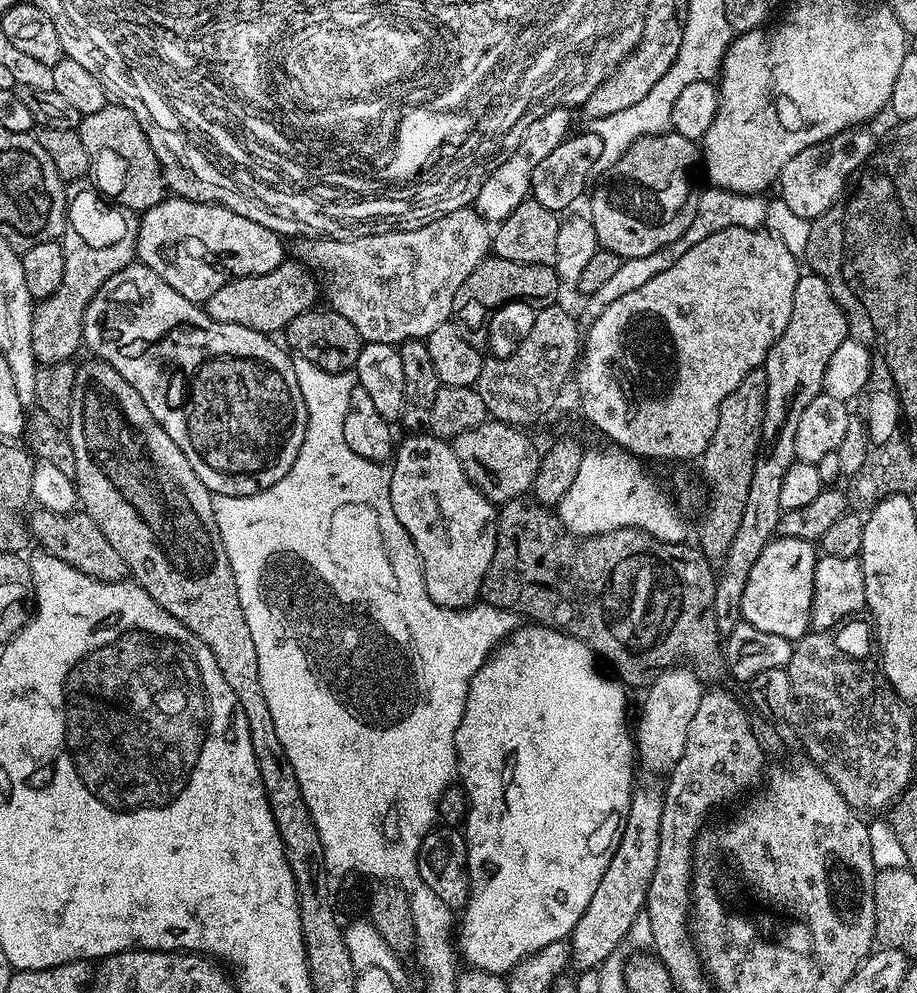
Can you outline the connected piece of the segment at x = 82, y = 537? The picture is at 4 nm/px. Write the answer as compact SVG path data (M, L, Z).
M36 510L33 516L31 513L27 517L26 523L31 539L35 543L37 540L43 551L74 566L74 570L95 580L109 582L119 582L129 575L128 567L122 562L122 554L118 554L118 550L114 550L114 546L110 546L110 542L106 542L106 534L102 534L102 530L98 530L96 523L83 510L66 514Z

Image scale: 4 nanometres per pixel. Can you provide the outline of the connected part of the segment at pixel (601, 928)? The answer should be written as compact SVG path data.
M637 787L635 791L633 791L630 810L628 811L628 817L626 818L624 829L622 830L622 838L618 842L618 850L614 850L614 858L610 858L610 866L606 866L606 874L602 874L602 882L598 882L598 890L594 890L594 898L590 898L590 906L586 906L582 918L578 918L578 926L574 926L574 930L570 937L570 960L573 965L577 964L577 969L599 969L600 965L606 962L606 958L610 958L610 954L617 951L617 949L627 941L630 926L634 926L634 918L638 918L638 914L645 911L648 903L648 891L650 890L650 878L654 878L654 866L658 866L658 834L660 833L660 823L662 822L663 805L664 794L659 787L657 789Z

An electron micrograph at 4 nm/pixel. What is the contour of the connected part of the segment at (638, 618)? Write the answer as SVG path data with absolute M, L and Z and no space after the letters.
M532 498L511 500L499 505L498 508L494 558L490 558L490 570L486 570L486 578L482 578L479 599L483 603L502 609L504 612L511 612L520 618L528 616L524 618L538 624L544 624L547 628L564 632L567 636L578 638L585 646L591 648L597 657L625 685L641 684L641 686L647 686L665 668L679 665L681 662L687 662L705 685L716 686L721 683L720 679L725 679L726 676L726 665L721 644L722 637L716 629L714 610L712 609L714 606L717 573L714 568L712 572L710 565L704 564L708 562L706 562L703 552L695 547L692 547L693 549L688 547L684 544L667 544L664 540L656 540L650 535L636 536L636 532L616 532L616 536L604 536L604 540L568 540L568 536L564 536L564 531L562 531L562 522L559 515L551 507L545 506Z

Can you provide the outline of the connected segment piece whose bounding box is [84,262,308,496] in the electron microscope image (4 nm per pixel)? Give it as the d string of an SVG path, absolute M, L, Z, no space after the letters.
M139 262L127 264L119 274L111 276L98 290L98 294L94 294L90 306L86 306L84 315L84 344L92 351L89 353L95 359L104 360L110 366L114 366L114 370L118 370L118 374L122 374L122 378L126 378L126 382L130 382L130 386L134 386L134 390L138 390L138 394L142 394L142 402L146 402L146 406L150 406L150 414L154 414L154 418L158 418L162 430L166 430L166 434L170 434L170 438L174 438L178 450L182 450L182 454L186 454L186 462L190 462L194 474L198 474L198 478L202 478L202 482L207 486L209 492L218 496L249 496L274 486L274 482L278 482L278 478L285 476L290 470L290 466L294 466L294 458L298 458L298 450L302 450L308 421L306 402L302 398L302 390L298 386L298 374L294 374L292 356L283 347L280 349L272 340L275 339L271 335L258 330L250 330L241 324L218 322L214 318L210 318L197 301L182 298L182 294L178 294L178 290L174 290L169 284L162 282L162 278L158 278L158 274L154 274L154 270L150 270L145 264Z

